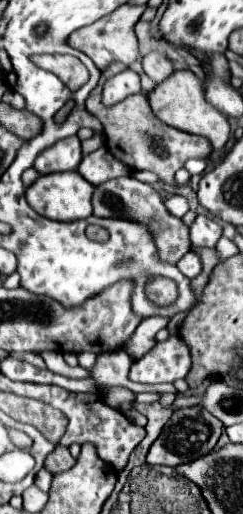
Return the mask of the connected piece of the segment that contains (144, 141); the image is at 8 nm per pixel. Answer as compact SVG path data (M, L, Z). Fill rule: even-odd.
M110 64L110 68L106 68L106 72L102 72L98 86L90 92L90 96L86 100L86 110L100 120L104 134L106 134L106 148L112 152L114 158L124 162L130 170L150 170L150 172L158 174L164 184L176 186L176 180L174 180L176 170L180 170L180 166L184 166L184 162L188 158L208 156L212 152L210 142L202 136L180 132L172 126L166 126L164 122L160 122L154 116L150 102L146 100L148 98L146 94L134 94L114 106L104 106L100 100L102 86L106 80L116 76L118 72L120 72L120 64Z

